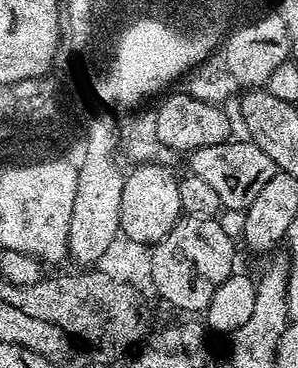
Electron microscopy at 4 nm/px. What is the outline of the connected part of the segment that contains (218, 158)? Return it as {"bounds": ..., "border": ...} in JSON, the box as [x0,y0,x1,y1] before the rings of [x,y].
{"bounds":[189,139,277,211],"border":[[[232,139],[223,141],[220,145],[193,149],[189,154],[189,160],[190,172],[206,179],[214,187],[221,198],[223,209],[227,211],[247,210],[253,199],[257,199],[257,194],[265,188],[265,183],[269,183],[269,179],[273,179],[277,171],[273,159],[269,159],[269,155],[265,155],[265,151],[261,151],[261,147],[257,147],[250,139]]]}

